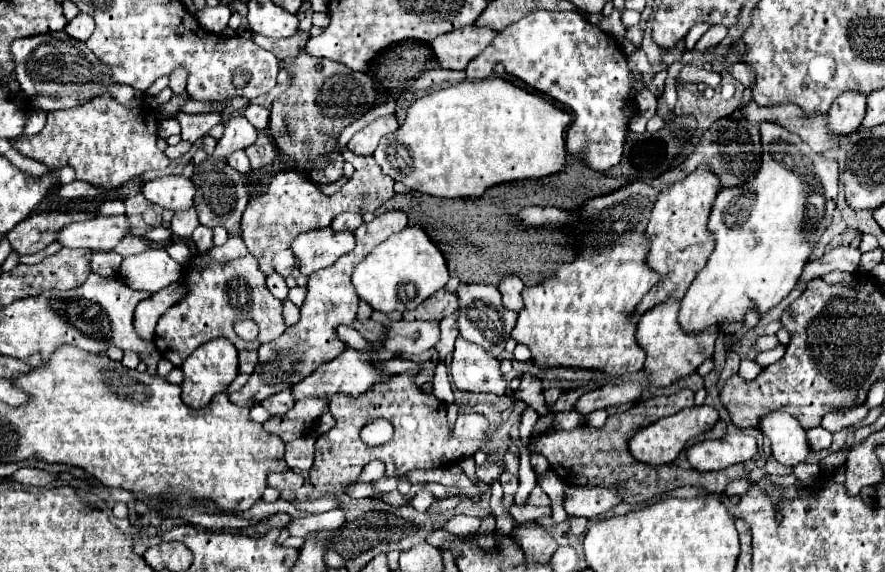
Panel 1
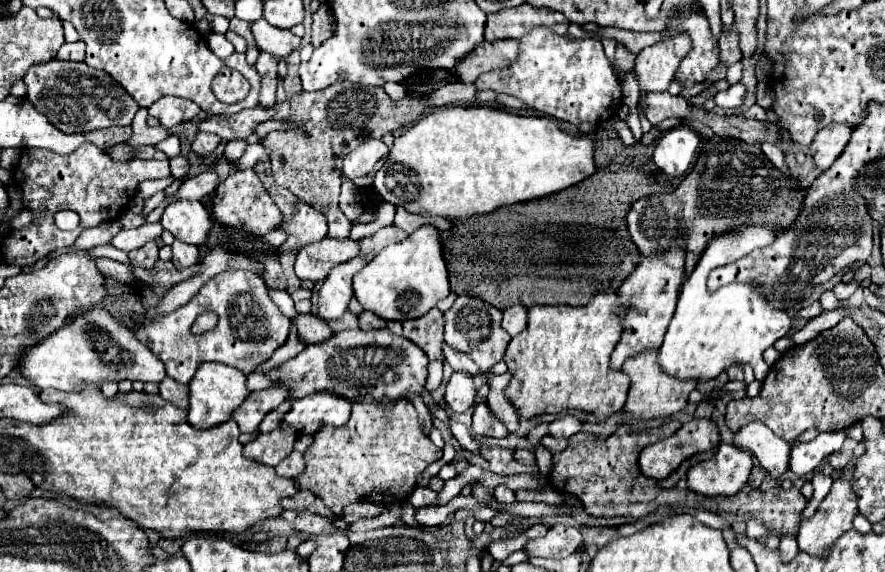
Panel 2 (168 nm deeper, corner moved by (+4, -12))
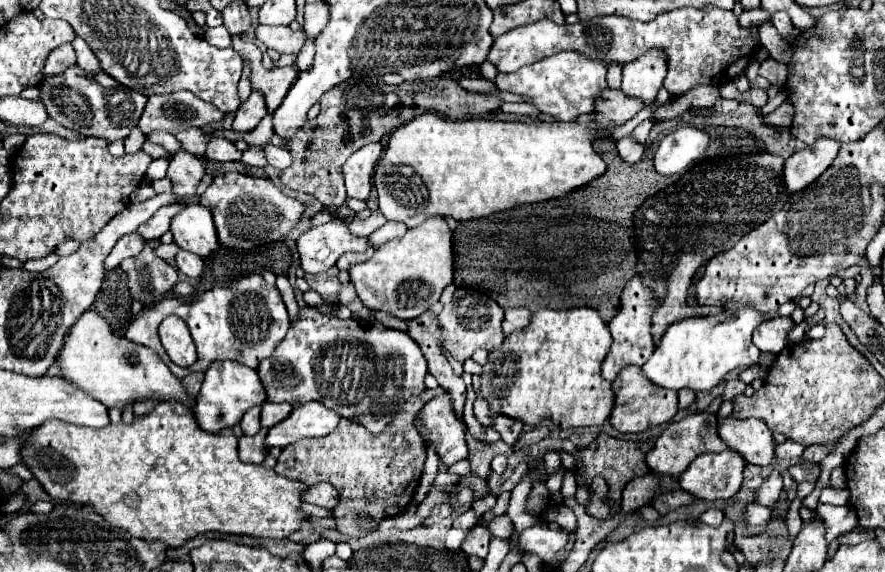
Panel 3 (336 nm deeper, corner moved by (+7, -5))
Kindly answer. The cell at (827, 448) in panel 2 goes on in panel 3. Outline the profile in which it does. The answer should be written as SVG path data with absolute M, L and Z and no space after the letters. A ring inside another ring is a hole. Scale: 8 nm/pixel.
M787 440L787 442L783 442L775 448L777 458L783 458L783 460L799 460L799 456L803 452L805 452L805 446L801 446L797 442L791 442L791 440Z

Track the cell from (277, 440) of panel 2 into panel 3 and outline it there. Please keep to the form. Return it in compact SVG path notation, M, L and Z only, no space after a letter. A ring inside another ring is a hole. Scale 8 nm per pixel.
M261 428L253 436L239 438L239 458L241 458L241 462L261 464L265 460L265 456L269 454L269 448L265 446L265 436L267 436L267 428Z

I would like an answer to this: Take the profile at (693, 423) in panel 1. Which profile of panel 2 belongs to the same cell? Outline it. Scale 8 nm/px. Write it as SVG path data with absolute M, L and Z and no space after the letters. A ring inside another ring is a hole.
M692 419L688 423L684 423L672 437L660 441L660 443L654 443L650 447L646 447L642 453L640 453L640 469L646 477L652 477L652 479L666 479L670 473L674 473L682 461L686 461L688 457L696 455L696 453L702 453L702 451L710 451L714 447L718 447L720 443L720 435L718 435L718 425L712 421L712 419Z

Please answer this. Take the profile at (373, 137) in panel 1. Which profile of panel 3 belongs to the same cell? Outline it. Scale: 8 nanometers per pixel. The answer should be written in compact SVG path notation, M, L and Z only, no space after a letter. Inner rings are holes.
M371 142L357 152L353 152L345 162L345 188L347 196L367 200L371 192L371 178L373 168L381 156L381 144Z

